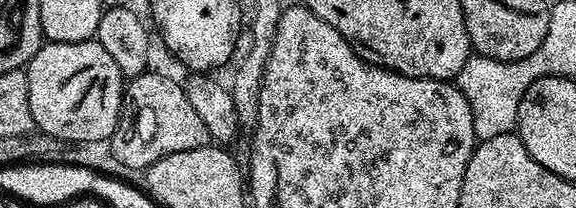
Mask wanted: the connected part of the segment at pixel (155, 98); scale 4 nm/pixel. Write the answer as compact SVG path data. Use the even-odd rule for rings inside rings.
M147 70L145 75L135 75L125 84L122 111L118 114L116 129L108 140L108 148L120 166L142 173L160 161L160 157L200 149L207 146L211 139L199 114L188 101L185 86Z

